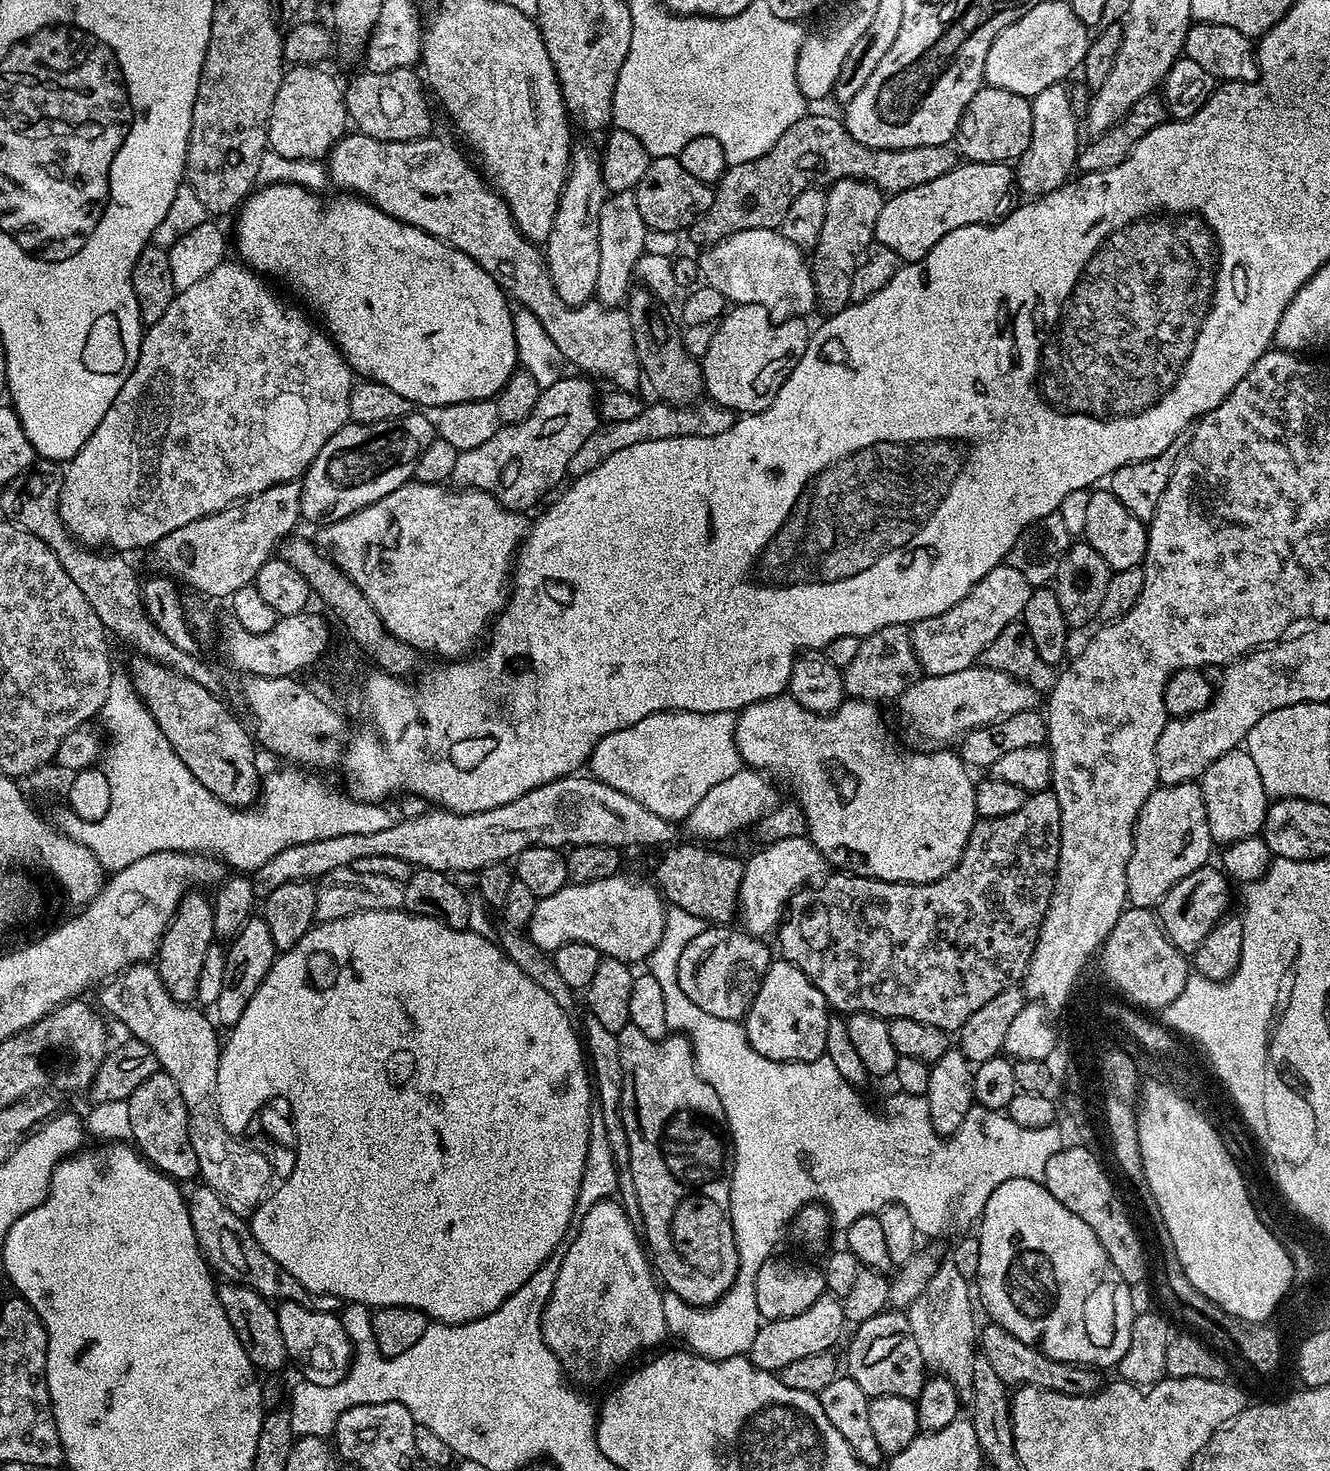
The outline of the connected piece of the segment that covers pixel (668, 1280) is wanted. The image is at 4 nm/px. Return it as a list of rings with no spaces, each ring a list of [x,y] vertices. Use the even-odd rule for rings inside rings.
[[[628,1023],[616,1037],[624,1079],[620,1113],[630,1146],[628,1169],[634,1178],[634,1190],[638,1190],[640,1224],[650,1263],[667,1291],[682,1298],[685,1304],[707,1308],[722,1299],[738,1274],[738,1246],[734,1242],[730,1214],[732,1153],[729,1137],[725,1135],[728,1123],[722,1101],[714,1094],[714,1086],[698,1074],[692,1058],[692,1043],[686,1036],[669,1034],[660,1040],[646,1038],[638,1026]]]

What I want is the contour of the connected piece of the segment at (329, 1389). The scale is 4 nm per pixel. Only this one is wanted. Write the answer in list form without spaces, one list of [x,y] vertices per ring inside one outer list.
[[[347,1303],[340,1314],[347,1338],[352,1346],[348,1365],[336,1380],[320,1384],[312,1380],[308,1372],[299,1374],[294,1388],[290,1390],[288,1409],[291,1432],[295,1437],[329,1437],[335,1431],[338,1418],[356,1405],[374,1405],[378,1402],[398,1402],[406,1406],[416,1424],[420,1425],[420,1344],[416,1342],[409,1350],[382,1358],[382,1348],[371,1324],[371,1311],[364,1303]]]

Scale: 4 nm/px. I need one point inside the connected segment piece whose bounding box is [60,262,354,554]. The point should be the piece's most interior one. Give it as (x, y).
(232, 392)

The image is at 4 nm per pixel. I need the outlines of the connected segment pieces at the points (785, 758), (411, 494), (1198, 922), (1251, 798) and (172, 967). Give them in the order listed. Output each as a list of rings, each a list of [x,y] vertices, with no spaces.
[[[788,694],[766,698],[762,702],[754,702],[750,706],[741,708],[736,716],[736,749],[741,761],[753,770],[759,770],[765,774],[781,772],[786,783],[792,787],[795,799],[805,814],[808,823],[807,837],[812,845],[824,855],[825,861],[832,864],[833,869],[843,870],[848,874],[858,876],[872,876],[876,880],[886,882],[902,882],[903,884],[929,884],[935,880],[941,880],[948,876],[956,868],[956,864],[962,858],[964,847],[968,845],[968,839],[972,833],[972,827],[978,819],[976,814],[976,785],[972,780],[973,773],[969,771],[959,755],[952,750],[932,750],[936,752],[892,752],[892,744],[888,741],[888,732],[880,721],[881,709],[877,705],[869,704],[866,700],[845,699],[840,707],[835,708],[831,714],[821,714],[803,708]]]
[[[413,479],[407,484],[398,486],[398,490],[394,490],[394,494],[386,494],[386,498],[378,498],[378,502],[374,502],[338,522],[323,525],[319,529],[321,540],[319,540],[319,543],[321,545],[329,544],[332,547],[332,552],[330,551],[332,563],[360,587],[362,594],[366,594],[366,598],[382,618],[382,622],[390,635],[403,640],[409,648],[420,654],[433,652],[436,656],[448,656],[444,658],[464,658],[469,655],[470,649],[468,647],[471,646],[472,640],[478,639],[480,635],[483,637],[490,622],[495,621],[496,617],[505,611],[510,595],[510,577],[516,554],[520,545],[524,543],[530,527],[529,521],[527,519],[524,521],[520,516],[523,515],[519,511],[503,508],[496,501],[496,498],[488,492],[457,490],[452,486],[423,484]]]
[[[1205,866],[1194,870],[1194,874],[1186,874],[1182,882],[1175,884],[1161,898],[1158,905],[1158,919],[1164,928],[1164,933],[1178,951],[1185,954],[1196,953],[1202,938],[1206,938],[1206,934],[1210,934],[1210,930],[1214,930],[1217,922],[1223,920],[1229,911],[1228,899],[1232,896],[1231,887],[1233,888],[1233,885],[1229,877],[1219,867]]]
[[[1238,747],[1222,754],[1222,758],[1214,761],[1199,777],[1198,783],[1206,802],[1210,834],[1217,845],[1233,844],[1263,833],[1270,797],[1263,788],[1257,765],[1247,750]]]
[[[189,894],[185,896],[174,918],[169,922],[160,940],[160,951],[154,957],[156,973],[162,978],[162,986],[180,1004],[192,1004],[200,995],[202,962],[206,962],[206,950],[217,939],[214,930],[214,910],[209,897]]]

